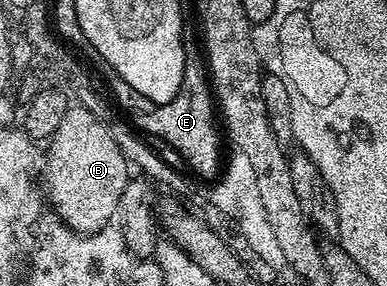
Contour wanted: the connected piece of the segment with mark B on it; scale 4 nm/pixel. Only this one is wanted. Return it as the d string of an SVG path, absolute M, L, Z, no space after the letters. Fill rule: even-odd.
M78 105L68 106L65 117L61 117L61 123L57 125L57 131L51 135L49 146L51 146L51 195L49 191L49 202L51 209L56 211L63 222L69 224L75 231L79 231L83 235L92 235L94 231L100 231L102 227L108 226L115 219L115 210L121 201L121 193L125 193L125 185L129 181L129 164L127 159L122 155L121 149L118 148L117 141L112 135L112 128L102 123L103 120L98 114L87 111L86 108Z

